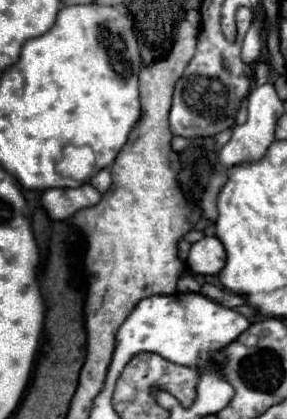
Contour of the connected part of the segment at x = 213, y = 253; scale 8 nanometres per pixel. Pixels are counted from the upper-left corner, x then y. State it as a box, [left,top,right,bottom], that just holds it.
[186,235,226,275]

